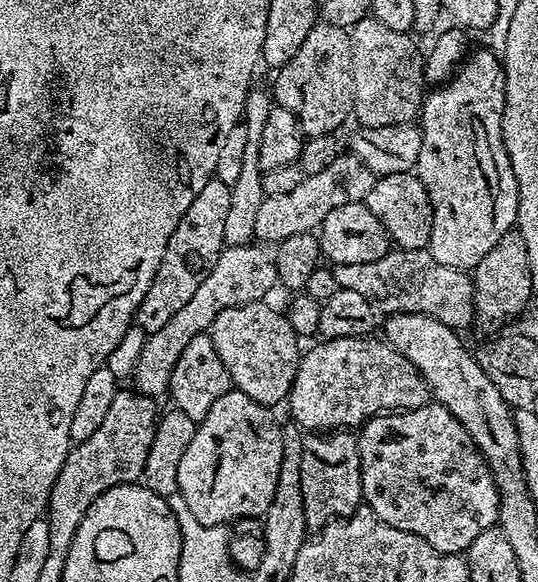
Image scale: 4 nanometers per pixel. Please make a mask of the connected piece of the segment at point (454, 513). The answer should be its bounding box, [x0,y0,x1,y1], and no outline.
[357,403,498,555]

